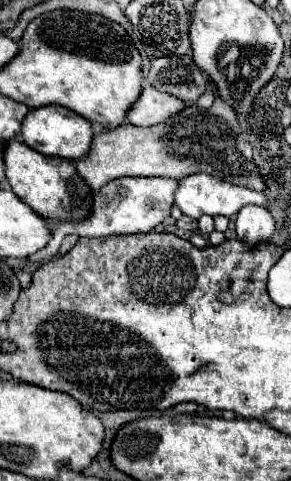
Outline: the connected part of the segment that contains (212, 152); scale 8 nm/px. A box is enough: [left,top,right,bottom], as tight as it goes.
[74,79,264,193]

